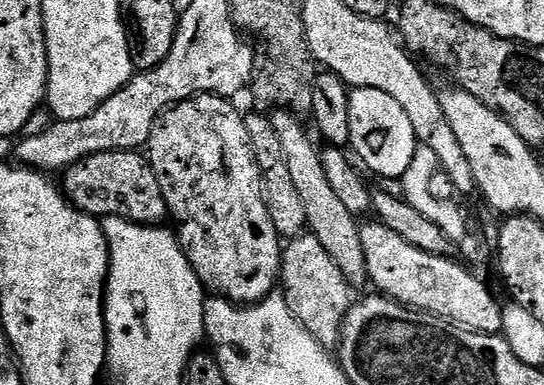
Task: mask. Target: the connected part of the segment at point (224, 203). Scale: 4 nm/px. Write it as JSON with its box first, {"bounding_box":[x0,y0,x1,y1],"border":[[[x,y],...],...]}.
{"bounding_box":[148,96,284,304],"border":[[[193,96],[191,100],[186,100],[182,104],[176,104],[172,108],[166,109],[162,117],[156,122],[156,126],[150,135],[148,145],[148,159],[152,170],[156,174],[156,182],[160,182],[160,190],[164,194],[167,213],[178,223],[176,235],[178,244],[182,252],[188,258],[192,270],[200,278],[203,288],[207,293],[215,297],[230,300],[234,304],[259,304],[265,296],[271,295],[279,287],[282,274],[282,249],[284,247],[283,237],[278,235],[276,226],[272,226],[272,214],[268,214],[266,205],[266,193],[262,190],[262,171],[258,165],[256,154],[252,150],[252,142],[248,138],[248,130],[243,113],[238,113],[233,108],[231,101],[225,96]]]}

